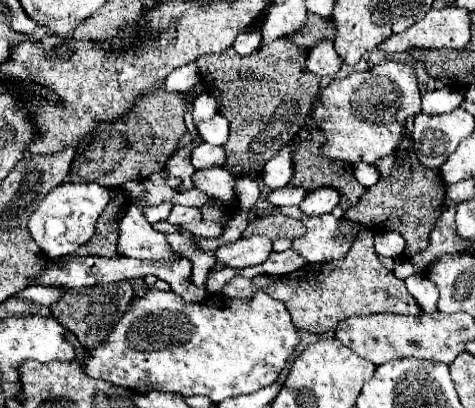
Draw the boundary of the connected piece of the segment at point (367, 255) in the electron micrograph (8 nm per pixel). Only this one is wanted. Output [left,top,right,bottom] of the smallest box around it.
[222,230,420,334]

